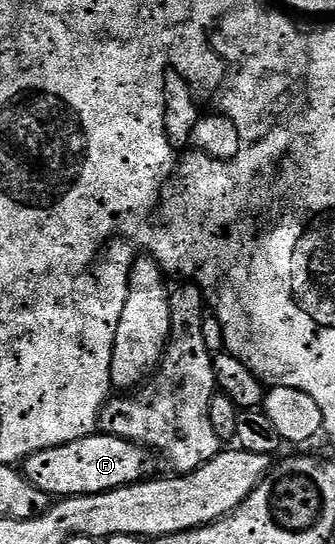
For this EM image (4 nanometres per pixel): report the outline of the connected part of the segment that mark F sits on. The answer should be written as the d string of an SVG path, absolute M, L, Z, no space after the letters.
M98 432L83 440L32 454L23 463L23 473L28 482L39 488L39 492L58 499L74 498L84 494L102 494L115 488L144 482L158 473L156 461L158 459L154 451L138 442Z

